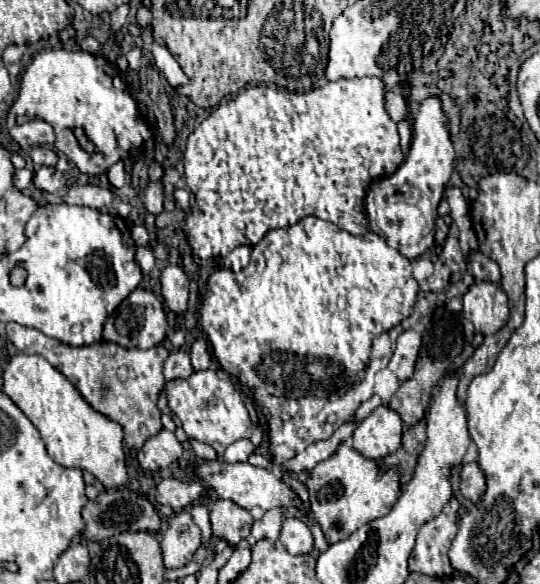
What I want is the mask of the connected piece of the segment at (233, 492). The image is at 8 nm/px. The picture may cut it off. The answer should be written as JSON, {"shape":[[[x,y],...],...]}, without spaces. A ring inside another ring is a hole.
{"shape":[[[203,461],[197,469],[195,469],[195,475],[199,477],[199,479],[203,479],[205,481],[205,485],[209,485],[213,491],[215,491],[215,495],[217,497],[221,497],[221,499],[231,499],[231,501],[235,501],[237,505],[241,505],[243,509],[247,509],[247,511],[251,511],[253,507],[261,507],[263,511],[269,511],[269,509],[275,509],[275,507],[279,507],[279,509],[295,509],[297,513],[297,519],[301,519],[309,529],[311,529],[311,533],[313,533],[313,537],[315,537],[315,547],[319,549],[319,551],[323,551],[323,549],[327,549],[327,541],[325,541],[325,535],[323,535],[323,531],[321,531],[321,527],[313,521],[313,517],[305,511],[305,505],[303,505],[303,501],[299,499],[299,495],[291,489],[291,487],[287,487],[285,483],[283,483],[283,479],[279,479],[279,477],[275,477],[271,471],[267,471],[267,469],[261,469],[261,467],[255,467],[255,465],[251,465],[251,463],[233,463],[233,465],[229,465],[229,463],[225,463],[225,461]]]}

